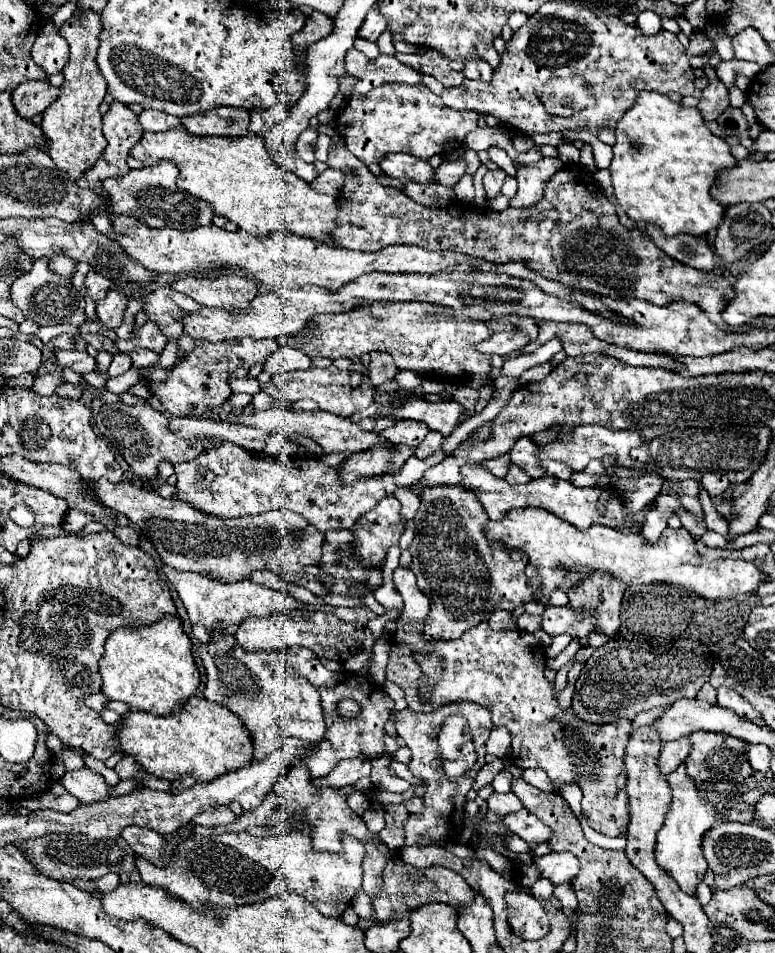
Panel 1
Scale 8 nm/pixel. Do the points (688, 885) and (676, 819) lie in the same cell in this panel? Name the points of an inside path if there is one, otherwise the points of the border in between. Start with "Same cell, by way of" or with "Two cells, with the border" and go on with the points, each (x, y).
Same cell, by way of (672, 853)

